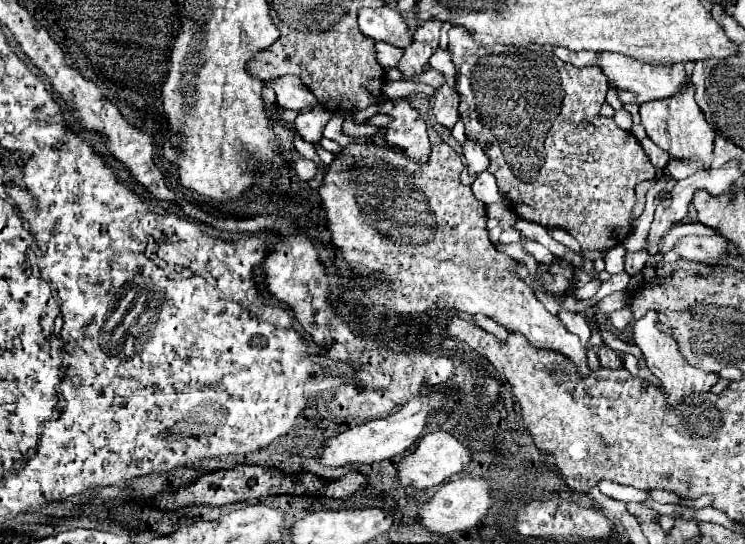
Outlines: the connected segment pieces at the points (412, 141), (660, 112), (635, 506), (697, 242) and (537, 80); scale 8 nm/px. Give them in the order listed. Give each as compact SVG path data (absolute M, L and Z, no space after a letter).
M385 101L381 107L367 107L363 111L351 113L357 123L365 123L369 117L377 113L387 113L393 121L385 127L385 141L393 147L401 147L411 159L423 161L429 155L431 143L427 137L427 125L405 101Z
M689 81L689 85L683 85L675 97L665 97L659 101L649 101L641 105L641 125L645 127L647 135L665 149L673 159L687 159L687 161L699 161L705 169L709 169L711 157L713 157L713 129L707 125L703 111L699 109L695 101L695 85Z
M627 503L627 511L639 521L639 523L659 523L659 513L645 503Z
M687 235L679 239L675 253L687 259L695 259L695 261L721 263L729 259L729 241L721 235L713 235L713 237Z
M449 29L449 51L453 55L453 63L457 67L459 73L459 97L461 97L461 105L459 105L459 113L463 117L465 123L465 135L469 139L473 139L477 145L481 145L481 149L485 151L485 155L491 159L489 165L489 173L493 173L497 177L497 183L501 187L501 191L507 193L507 197L513 203L513 211L521 217L521 219L529 219L535 223L541 223L545 227L563 227L565 231L569 231L581 245L583 249L611 249L615 245L621 245L627 235L631 233L633 227L633 207L637 203L637 195L635 195L635 187L637 183L641 183L643 179L651 179L655 177L655 167L649 159L649 155L645 153L645 149L641 147L641 143L629 133L623 131L615 125L613 119L603 117L601 105L607 97L607 77L603 75L603 71L599 67L579 67L575 69L573 65L567 65L565 61L559 61L559 57L555 57L555 53L543 45L537 47L527 47L527 49L515 49L511 45L493 45L493 47L479 47L475 45L475 41L471 41L471 33L467 33L467 29Z

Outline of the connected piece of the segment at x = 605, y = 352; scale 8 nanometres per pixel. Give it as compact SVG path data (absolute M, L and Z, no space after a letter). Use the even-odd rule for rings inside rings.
M609 347L599 351L599 359L601 359L601 365L609 367L609 369L621 369L621 367L625 367L623 361L619 359L619 355L613 349L609 349Z

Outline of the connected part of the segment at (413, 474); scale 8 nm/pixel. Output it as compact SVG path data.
M443 429L427 433L425 437L419 439L417 449L407 455L401 465L399 465L399 479L401 485L413 485L417 489L427 489L427 487L437 487L443 481L447 481L451 475L463 471L465 467L469 467L471 459L473 459L473 447L469 447L465 441L461 441L459 437L455 437L453 433L447 433Z

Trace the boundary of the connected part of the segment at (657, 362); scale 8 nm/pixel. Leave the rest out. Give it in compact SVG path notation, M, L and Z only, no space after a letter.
M649 311L639 321L635 321L635 325L633 325L633 339L635 339L635 345L643 351L647 367L661 381L661 387L669 395L667 403L671 407L681 403L681 399L691 395L691 393L711 391L711 387L719 381L717 373L707 373L703 369L697 369L691 363L687 363L687 359L681 355L681 349L679 349L675 337L673 337L673 333L661 331L661 327L659 327L659 313L655 313L655 311Z

